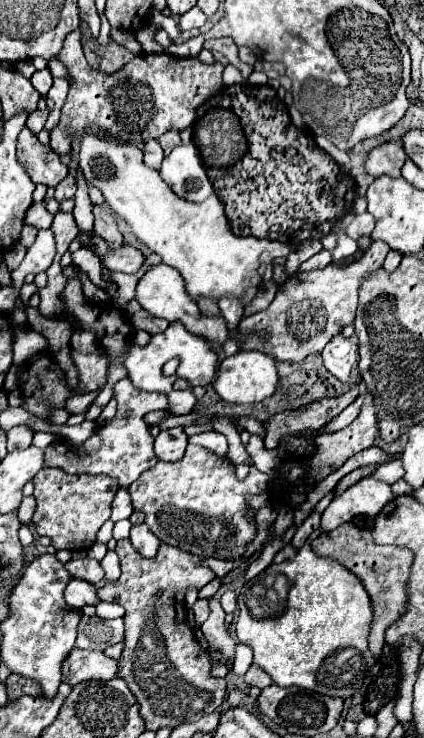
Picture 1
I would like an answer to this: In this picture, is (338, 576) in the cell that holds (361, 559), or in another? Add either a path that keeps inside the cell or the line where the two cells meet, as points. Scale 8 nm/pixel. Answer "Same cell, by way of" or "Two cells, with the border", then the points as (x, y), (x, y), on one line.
Two cells, with the border (309, 542), (313, 554), (333, 559), (360, 579), (368, 595), (371, 595), (370, 599), (372, 599), (374, 618)

